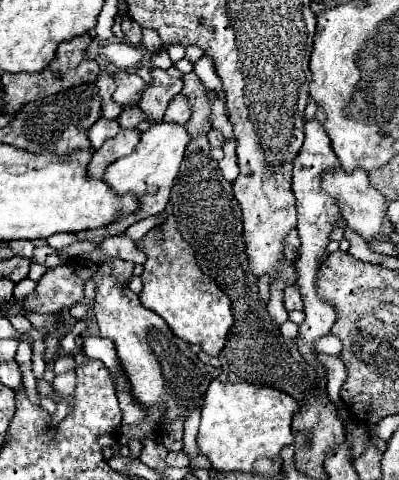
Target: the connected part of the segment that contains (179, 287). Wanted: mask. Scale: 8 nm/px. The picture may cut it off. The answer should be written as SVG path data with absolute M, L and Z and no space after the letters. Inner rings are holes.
M174 214L152 228L136 246L146 252L144 272L140 274L144 288L138 294L142 306L162 316L170 330L184 342L198 344L208 356L218 356L224 348L228 330L234 326L230 298L206 272L202 272L202 266L198 266L194 258L194 250L190 250L186 238L178 234Z

